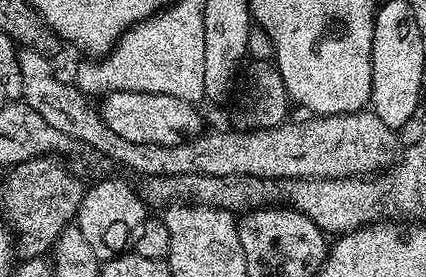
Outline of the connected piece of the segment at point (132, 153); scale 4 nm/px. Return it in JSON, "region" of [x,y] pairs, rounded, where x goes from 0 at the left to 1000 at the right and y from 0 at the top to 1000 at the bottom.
{"region":[[[85,181],[42,184],[45,242],[49,245],[52,365],[77,404],[96,419],[113,448],[124,448],[134,477],[167,502],[169,516],[207,527],[232,556],[244,556],[261,585],[312,614],[324,635],[343,643],[394,643],[432,628],[488,628],[512,643],[624,643],[629,650],[671,650],[676,643],[850,643],[878,635],[906,617],[930,581],[941,523],[930,473],[918,469],[869,394],[831,397],[824,412],[763,412],[756,419],[721,419],[714,440],[676,433],[660,455],[629,469],[514,469],[507,484],[469,480],[455,498],[418,513],[413,527],[387,520],[312,520],[312,505],[293,505],[275,491],[265,462],[246,448],[239,408],[214,386],[216,357],[183,321],[164,292],[146,296],[120,242],[122,213]]]}

